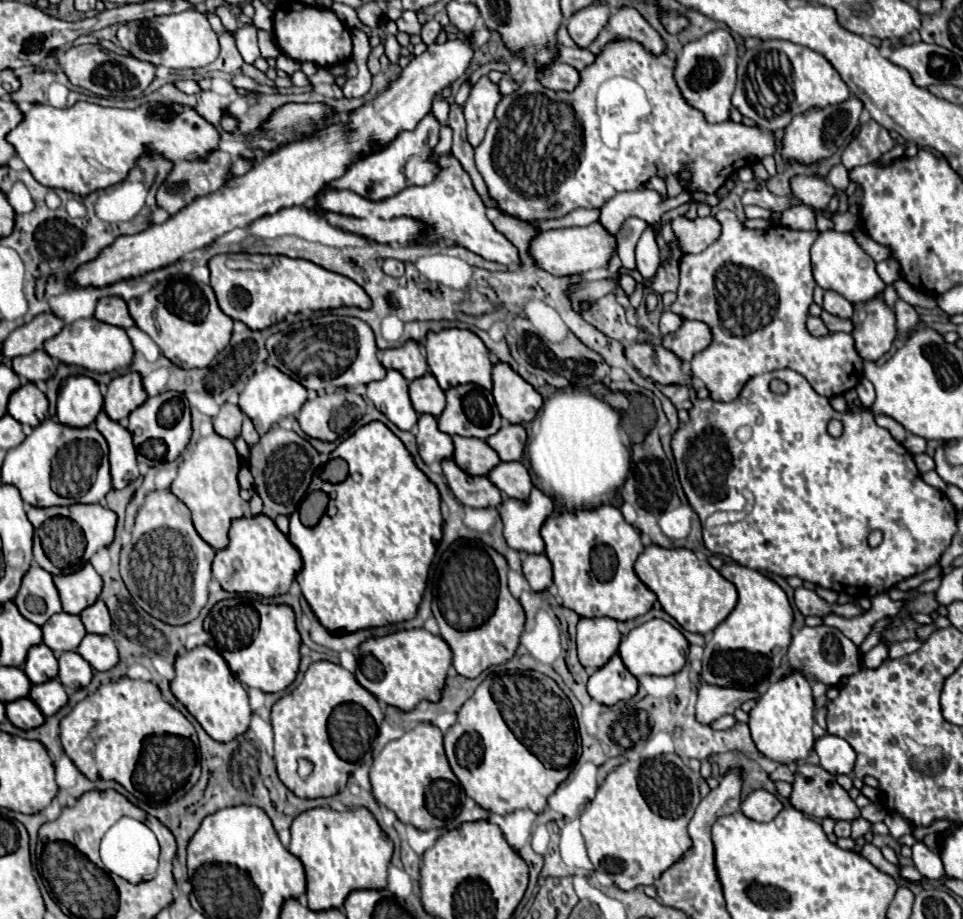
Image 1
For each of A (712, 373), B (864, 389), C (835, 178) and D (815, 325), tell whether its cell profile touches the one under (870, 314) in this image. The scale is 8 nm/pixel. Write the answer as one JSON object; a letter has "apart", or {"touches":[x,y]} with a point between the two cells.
{"A":{"touches":[855,348]},"B":"apart","C":"apart","D":"apart"}

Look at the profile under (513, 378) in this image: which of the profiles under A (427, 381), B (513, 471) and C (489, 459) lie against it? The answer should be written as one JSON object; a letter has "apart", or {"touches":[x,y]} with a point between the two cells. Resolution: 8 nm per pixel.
{"A":"apart","B":"apart","C":"apart"}

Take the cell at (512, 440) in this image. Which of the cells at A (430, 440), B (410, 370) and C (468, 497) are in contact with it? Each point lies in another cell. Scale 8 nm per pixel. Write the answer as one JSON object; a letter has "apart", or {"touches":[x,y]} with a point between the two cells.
{"A":"apart","B":"apart","C":"apart"}

